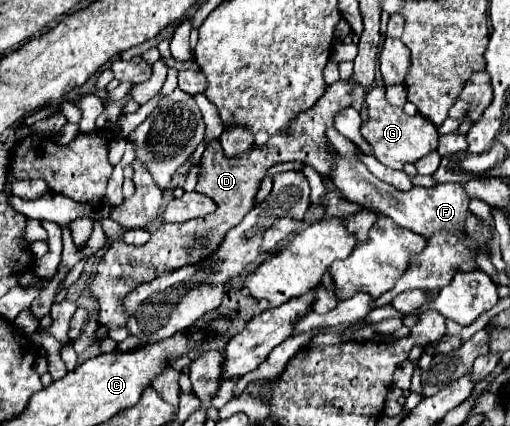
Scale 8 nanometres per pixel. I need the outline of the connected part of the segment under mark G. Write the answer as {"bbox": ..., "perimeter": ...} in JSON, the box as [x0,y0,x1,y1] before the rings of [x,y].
{"bbox":[361,87,439,169],"perimeter":[[[373,87],[367,93],[365,101],[369,107],[369,123],[361,125],[361,133],[371,143],[375,157],[383,165],[387,165],[391,169],[403,169],[405,163],[415,163],[417,159],[421,159],[437,149],[439,135],[437,135],[435,125],[421,115],[409,117],[401,107],[389,105],[385,99],[385,87]]]}

